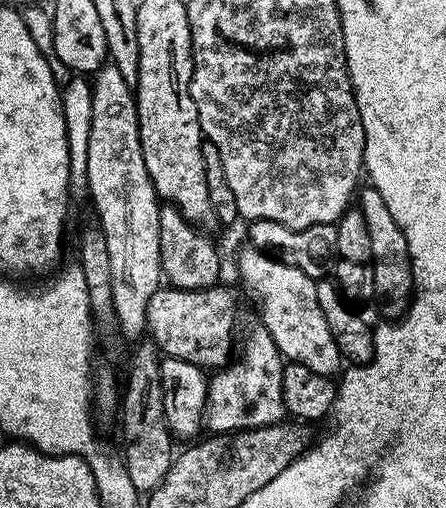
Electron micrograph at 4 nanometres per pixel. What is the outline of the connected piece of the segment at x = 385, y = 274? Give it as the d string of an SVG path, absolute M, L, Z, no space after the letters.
M372 187L364 189L357 194L356 205L363 213L369 240L372 243L376 297L378 301L382 300L386 304L388 312L401 315L406 312L406 307L414 295L412 263L408 255L408 239L404 239L404 231L400 231L400 227L396 227L396 219L392 219L392 211L388 211L388 206L384 204L380 191L376 191Z

